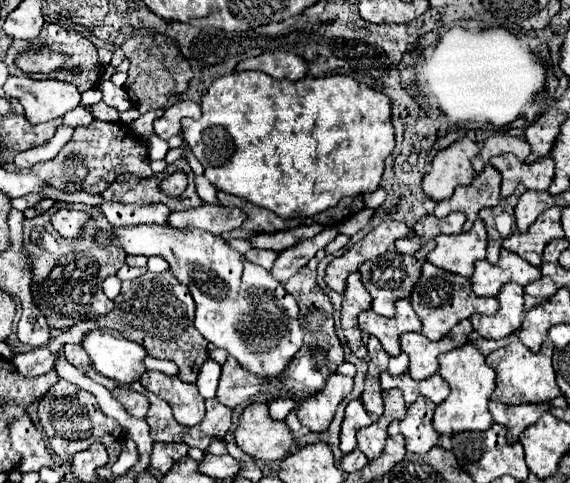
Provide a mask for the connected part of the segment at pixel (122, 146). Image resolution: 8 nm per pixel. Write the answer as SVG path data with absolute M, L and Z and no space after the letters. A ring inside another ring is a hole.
M93 120L93 124L83 128L75 128L73 138L61 148L61 152L55 158L35 166L35 170L31 168L31 172L39 174L45 182L63 192L77 192L77 190L89 192L93 184L97 184L99 192L102 192L106 187L104 184L111 184L117 176L125 172L143 176L153 174L149 168L149 156L145 144L137 140L137 136L127 126L101 120ZM89 136L93 136L91 142Z

